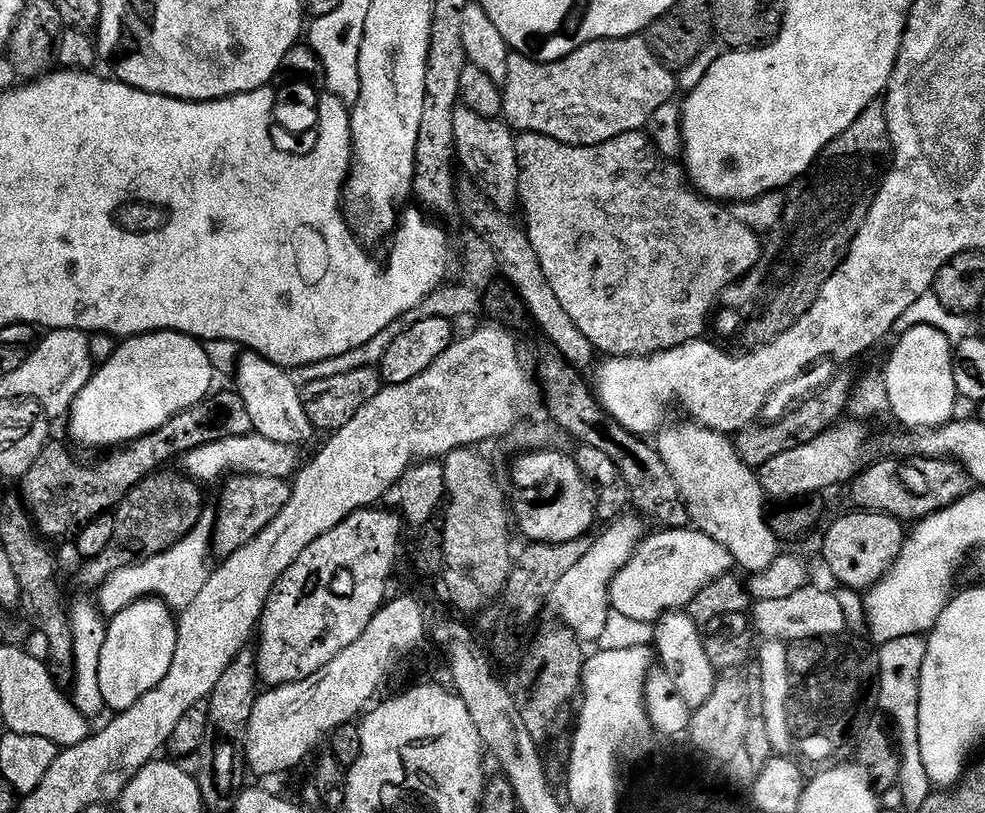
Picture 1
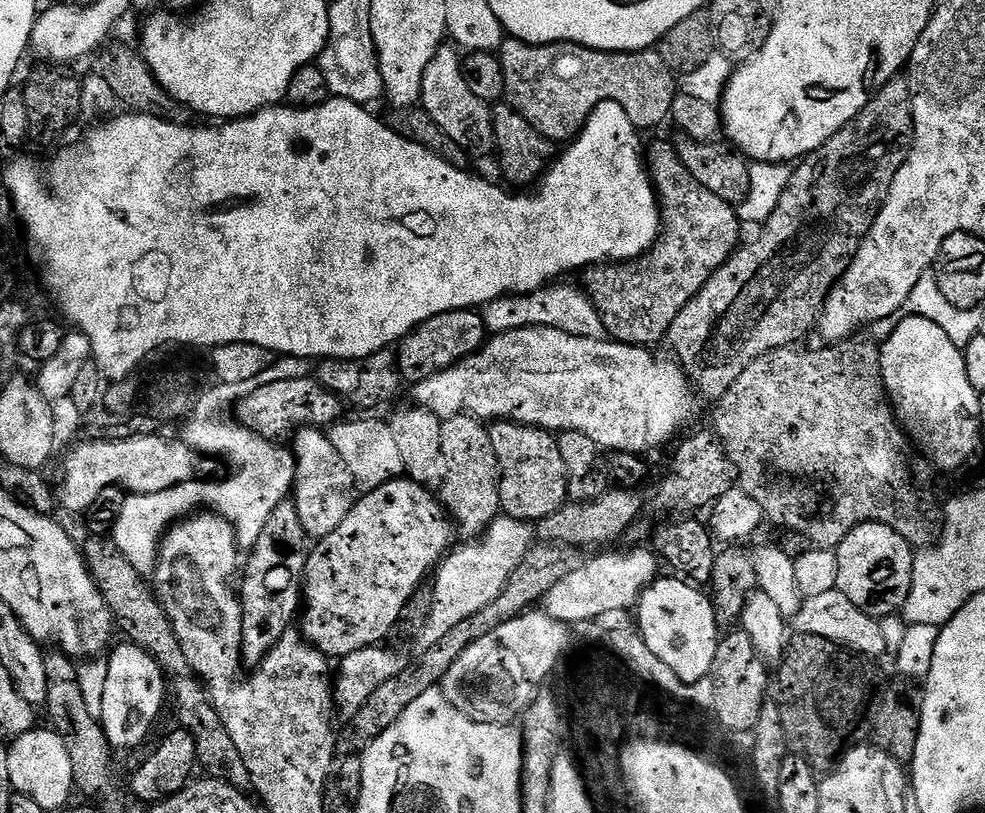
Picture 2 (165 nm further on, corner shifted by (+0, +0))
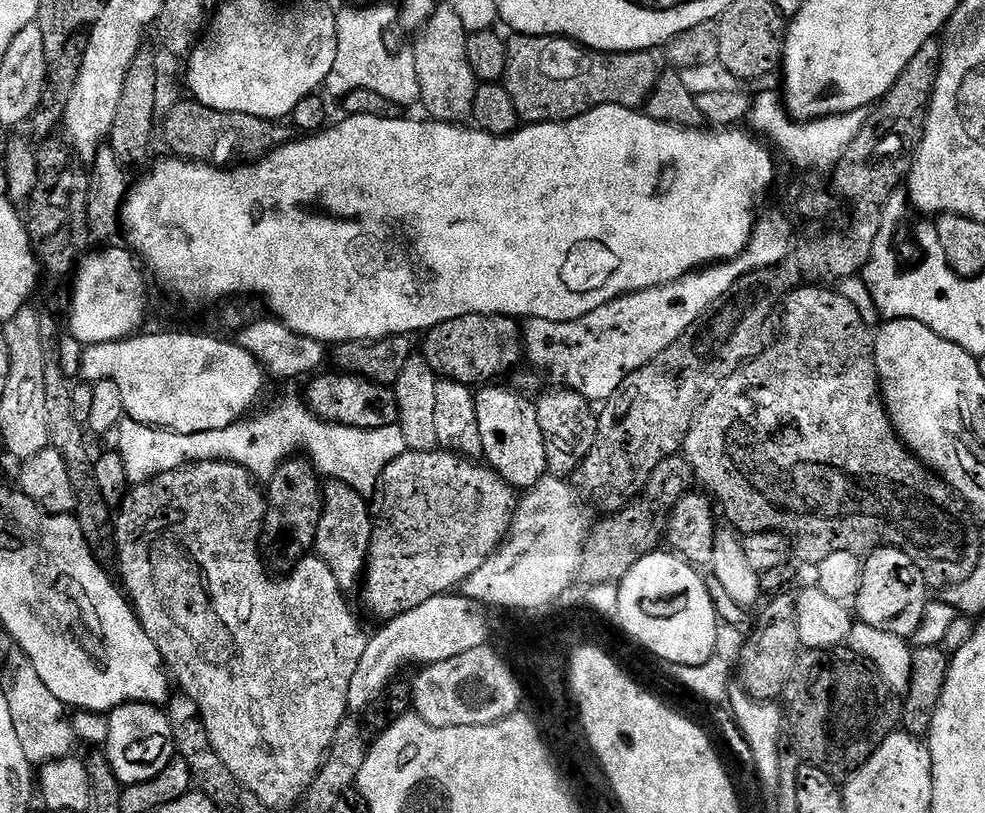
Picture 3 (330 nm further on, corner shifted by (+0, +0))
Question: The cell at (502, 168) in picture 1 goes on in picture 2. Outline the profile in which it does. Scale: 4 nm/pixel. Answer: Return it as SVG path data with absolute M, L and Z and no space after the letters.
M436 58L429 65L427 75L424 77L422 107L433 122L468 154L477 152L478 155L484 156L488 151L490 153L493 151L496 142L496 135L492 129L493 109L470 92L469 86L464 81L463 71L452 72L450 61Z

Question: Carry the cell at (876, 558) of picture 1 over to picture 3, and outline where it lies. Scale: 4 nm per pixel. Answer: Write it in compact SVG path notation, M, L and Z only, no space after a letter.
M875 548L863 557L860 589L854 597L854 612L859 623L868 624L880 632L911 638L923 620L924 608L929 601L930 589L924 582L924 575L918 570L916 561L901 548Z

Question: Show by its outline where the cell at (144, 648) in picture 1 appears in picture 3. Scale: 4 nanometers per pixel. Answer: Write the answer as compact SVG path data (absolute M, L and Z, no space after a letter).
M131 703L112 709L107 717L110 722L110 738L106 745L108 765L114 770L121 785L146 782L170 766L177 751L167 711L154 704Z

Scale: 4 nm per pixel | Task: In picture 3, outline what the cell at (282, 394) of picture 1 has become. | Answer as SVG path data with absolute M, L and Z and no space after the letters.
M332 482L324 494L324 513L316 534L315 551L327 562L338 578L338 586L346 594L351 588L359 589L368 566L368 551L372 545L374 516L368 513L369 501L359 496L348 484Z

